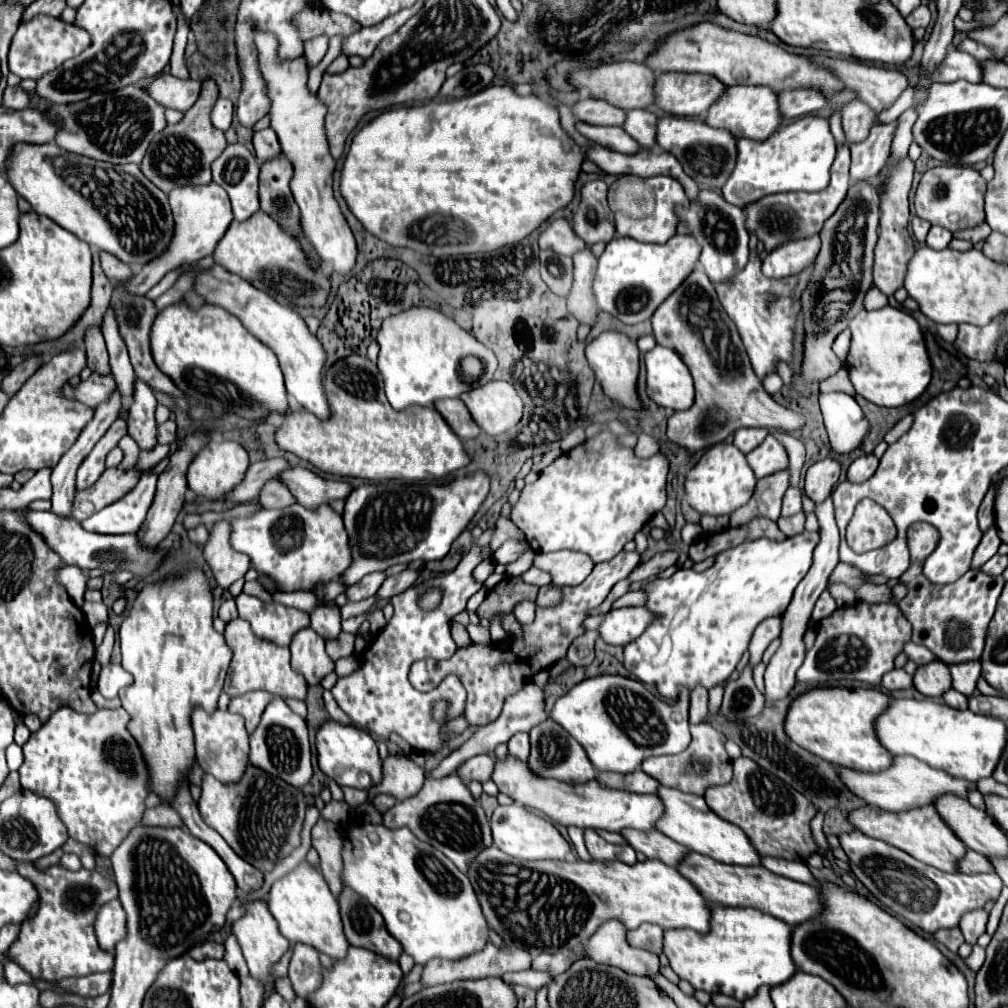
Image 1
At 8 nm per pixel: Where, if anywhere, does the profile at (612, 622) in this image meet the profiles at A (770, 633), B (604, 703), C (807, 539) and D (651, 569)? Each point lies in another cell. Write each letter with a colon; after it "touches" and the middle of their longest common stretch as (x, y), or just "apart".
A: apart
B: apart
C: touches (646, 629)
D: apart

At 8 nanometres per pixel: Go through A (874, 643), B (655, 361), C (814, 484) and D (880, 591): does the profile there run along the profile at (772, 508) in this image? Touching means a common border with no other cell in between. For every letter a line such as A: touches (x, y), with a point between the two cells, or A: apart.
A: apart
B: apart
C: apart
D: apart

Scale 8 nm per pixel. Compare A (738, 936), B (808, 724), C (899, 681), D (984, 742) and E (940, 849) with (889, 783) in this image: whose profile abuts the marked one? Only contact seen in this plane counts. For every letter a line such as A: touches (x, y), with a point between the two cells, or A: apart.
A: apart
B: touches (865, 770)
C: apart
D: touches (935, 767)
E: touches (896, 811)

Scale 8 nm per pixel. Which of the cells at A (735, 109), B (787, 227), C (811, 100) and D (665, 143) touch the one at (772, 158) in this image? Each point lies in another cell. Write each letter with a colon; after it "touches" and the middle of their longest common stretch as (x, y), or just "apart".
A: touches (765, 138)
B: touches (799, 191)
C: touches (800, 117)
D: touches (734, 167)

